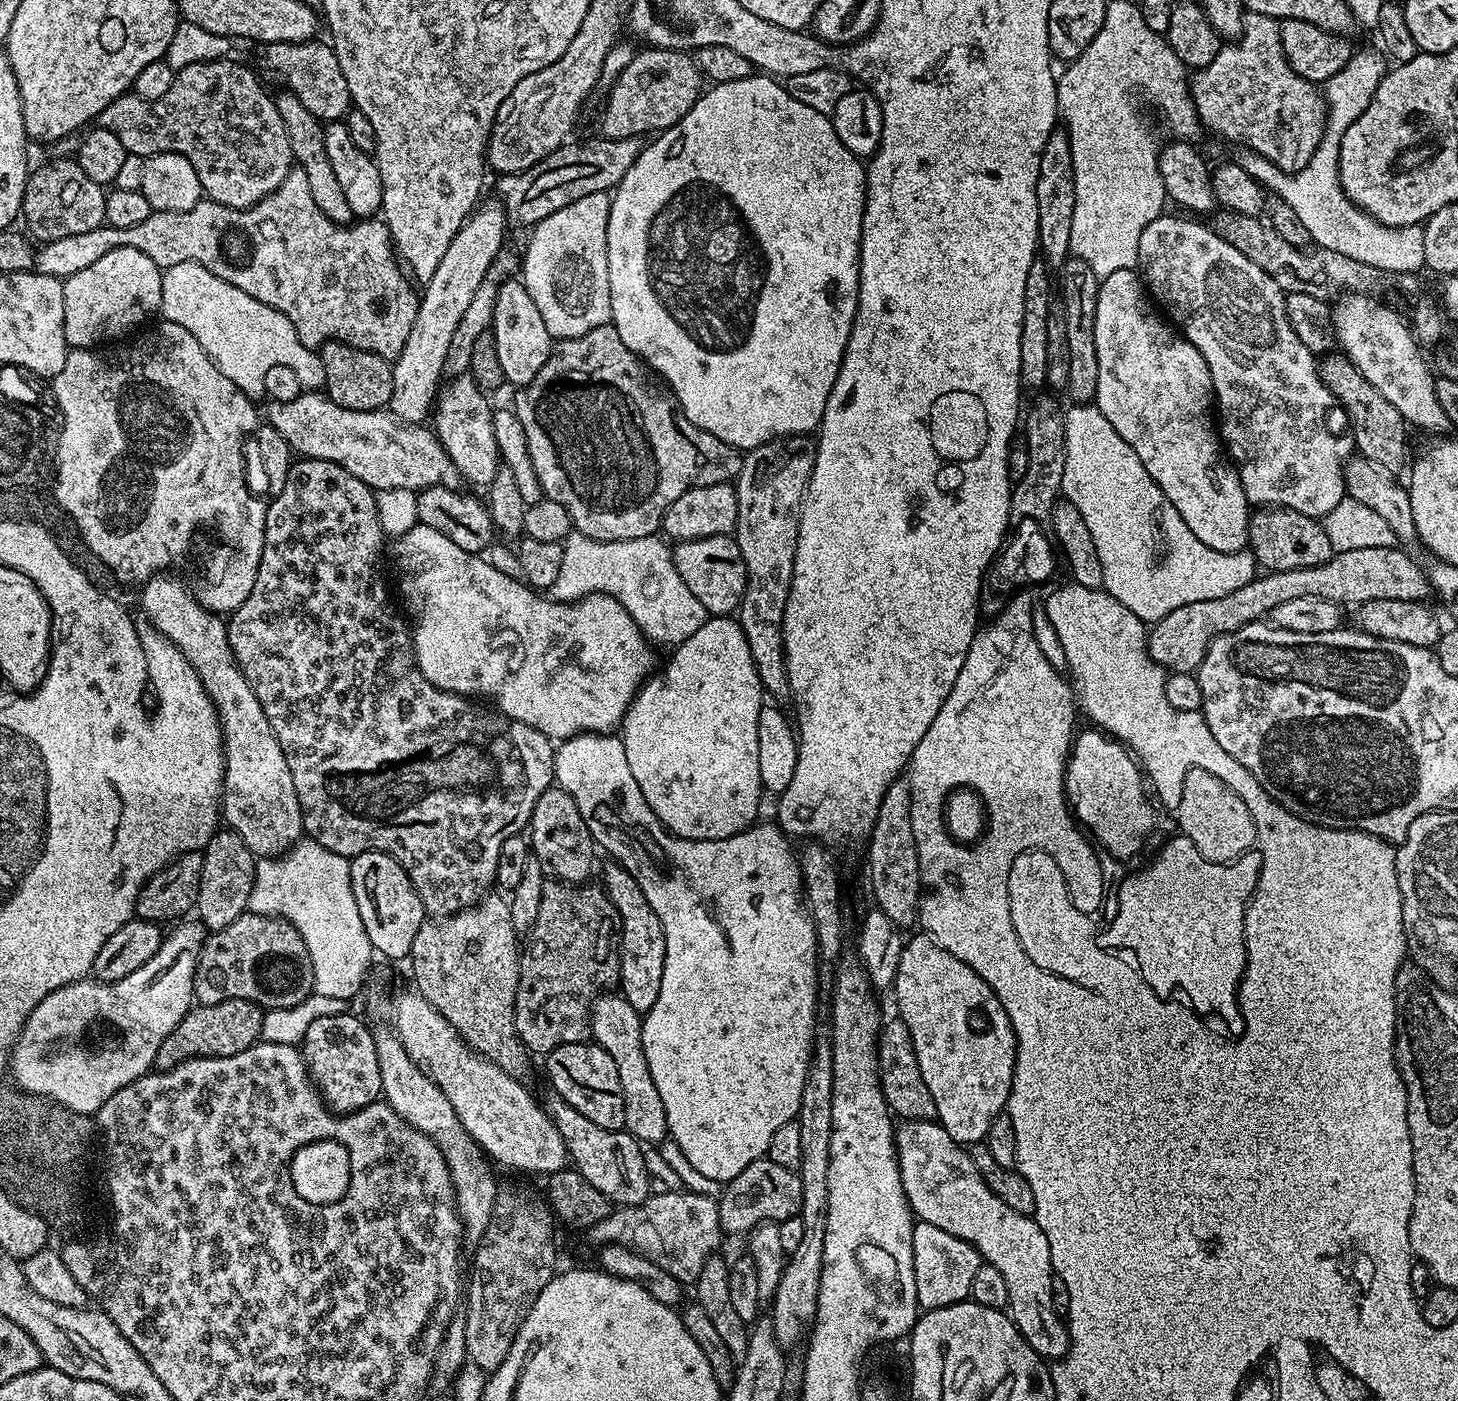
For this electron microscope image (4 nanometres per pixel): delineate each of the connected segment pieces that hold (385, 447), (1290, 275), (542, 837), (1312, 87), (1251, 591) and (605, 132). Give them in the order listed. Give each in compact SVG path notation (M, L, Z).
M304 390L294 402L273 400L267 406L266 422L286 438L293 453L310 460L334 462L376 492L401 488L417 493L430 486L461 487L460 472L435 431L403 424L391 411L343 408L320 390Z
M1220 210L1212 218L1213 220L1210 220L1212 231L1226 242L1230 242L1234 250L1242 250L1242 254L1246 254L1246 258L1250 258L1254 266L1262 266L1262 270L1266 270L1266 274L1270 274L1270 278L1274 278L1274 282L1278 282L1278 286L1286 294L1290 292L1314 294L1314 298L1332 302L1346 292L1375 293L1375 288L1382 280L1382 273L1379 270L1362 262L1354 262L1354 258L1346 258L1346 254L1318 247L1308 251L1295 248L1260 216Z
M559 786L547 788L534 802L530 821L530 852L538 858L545 877L566 884L579 885L592 872L592 852L594 841L586 822L582 822L582 814L578 814L578 806L574 798L566 794Z
M1248 12L1238 39L1221 46L1210 66L1195 69L1190 76L1190 87L1196 113L1205 129L1210 128L1226 140L1245 144L1255 155L1266 157L1286 173L1302 170L1324 137L1326 105L1323 91L1313 81L1294 74L1290 62L1286 62L1280 26L1274 16Z
M1375 548L1374 550L1346 550L1331 556L1326 562L1302 570L1265 571L1258 574L1239 590L1223 598L1210 598L1207 602L1189 602L1178 610L1155 621L1148 632L1148 654L1169 673L1195 673L1206 650L1222 634L1230 634L1247 624L1263 621L1274 606L1293 598L1326 598L1341 606L1359 606L1378 598L1394 598L1398 602L1427 601L1433 595L1428 575L1404 552L1404 549Z
M651 46L637 51L630 66L626 66L612 87L607 89L608 101L600 116L599 135L605 140L621 140L631 136L643 137L644 132L665 132L694 106L702 94L700 80L700 68L687 51Z

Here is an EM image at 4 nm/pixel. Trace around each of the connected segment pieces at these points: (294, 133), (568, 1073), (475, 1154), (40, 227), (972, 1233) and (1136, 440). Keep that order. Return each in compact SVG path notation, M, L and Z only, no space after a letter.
M280 90L280 93L275 93L274 99L276 101L276 109L278 110L278 114L282 114L282 122L286 126L286 138L290 138L290 150L292 151L292 159L294 161L295 167L301 168L306 174L306 182L310 186L310 195L314 197L314 206L318 206L318 210L322 210L322 214L326 214L326 218L330 218L330 222L334 222L335 224L349 225L353 223L354 217L352 215L352 211L350 210L350 205L348 205L347 199L345 197L344 192L342 191L342 185L338 183L338 178L334 175L334 170L330 167L330 157L326 155L326 142L324 141L324 124L321 120L314 114L310 114L310 110L306 110L306 106L302 106L302 102L298 102L298 98L293 92L289 92L287 90Z
M589 1041L564 1043L547 1053L545 1060L552 1090L571 1108L586 1115L590 1122L597 1123L603 1129L623 1129L624 1104L618 1068L605 1049Z
M387 1031L375 1033L378 1066L382 1070L383 1103L389 1104L398 1118L429 1136L442 1150L454 1186L456 1211L460 1213L460 1222L464 1225L463 1239L475 1246L480 1243L482 1234L486 1234L486 1226L490 1226L490 1214L498 1195L496 1180L488 1169L489 1161L475 1138L456 1117L454 1106L450 1106L450 1098L446 1098L435 1082L408 1057L395 1031Z
M75 159L56 160L29 175L24 191L22 220L28 223L27 231L37 241L67 238L69 234L86 234L86 230L94 230L105 223L105 214L105 185L94 182L94 178L86 178L86 170L82 170Z
M906 1120L895 1134L896 1161L900 1163L902 1186L913 1217L972 1243L983 1263L994 1266L1006 1281L1007 1311L1022 1338L1045 1361L1064 1359L1068 1352L1068 1326L1054 1306L1050 1242L1046 1242L1042 1226L1032 1216L1018 1214L1018 1210L1006 1206L990 1190L967 1151L946 1134L939 1122Z
M1133 269L1114 270L1114 274L1101 279L1094 318L1094 346L1098 350L1098 390L1094 403L1106 414L1106 422L1142 458L1142 466L1146 466L1162 494L1170 498L1174 510L1182 514L1186 526L1194 530L1198 542L1206 542L1210 550L1219 552L1245 551L1250 505L1240 476L1222 447L1217 421L1208 413L1214 408L1214 393L1206 358L1157 311L1143 279Z

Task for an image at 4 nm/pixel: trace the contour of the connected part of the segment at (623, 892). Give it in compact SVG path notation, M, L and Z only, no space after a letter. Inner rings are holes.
M608 862L604 868L604 881L602 887L608 893L608 901L614 906L618 917L618 939L620 941L620 983L619 995L638 1013L646 1013L658 1000L658 989L662 986L662 966L666 966L666 938L662 934L662 922L658 922L658 914L646 902L646 894L642 894L642 886L632 877L622 865Z

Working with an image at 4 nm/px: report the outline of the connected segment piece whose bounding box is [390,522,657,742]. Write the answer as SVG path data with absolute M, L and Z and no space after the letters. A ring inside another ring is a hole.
M417 522L413 528L410 530L406 530L406 534L402 534L401 536L395 537L391 541L390 544L390 552L392 548L392 564L396 567L396 576L400 579L400 596L404 599L404 604L408 607L407 615L409 617L416 616L416 628L411 629L412 634L412 648L416 652L416 661L418 662L418 666L422 670L422 674L426 679L431 682L434 686L438 686L442 690L446 690L447 692L456 692L459 696L467 696L467 697L476 697L483 698L485 701L488 700L496 700L495 707L499 709L499 711L503 712L505 716L510 717L512 720L517 720L518 722L522 722L526 726L530 726L531 728L538 729L542 734L546 734L548 739L553 742L559 742L562 740L568 740L572 736L578 736L582 732L603 732L605 734L611 733L613 730L619 729L624 722L624 715L626 714L626 710L630 706L630 702L635 698L636 692L642 685L644 685L645 680L648 679L649 676L652 675L654 671L654 665L657 663L656 656L652 653L653 645L650 643L649 639L644 635L643 632L640 631L640 628L635 624L634 618L627 613L627 611L621 606L613 597L607 596L604 593L590 593L588 596L582 597L580 600L575 603L564 603L562 601L553 600L549 598L547 595L541 594L539 591L533 590L528 587L527 584L524 583L523 579L517 578L515 575L507 576L506 573L503 572L500 568L495 568L492 564L487 564L483 559L485 558L483 555L467 552L466 550L460 549L459 546L454 546L454 542L450 542L450 538L446 538L446 534L438 534L438 530L430 530L430 526L426 526L425 524Z

